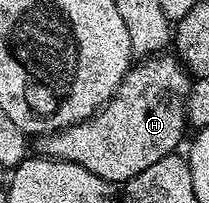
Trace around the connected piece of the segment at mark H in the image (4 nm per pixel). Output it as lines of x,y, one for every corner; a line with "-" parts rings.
157,54
141,59
128,69
120,89
99,112
88,120
39,137
35,151
49,160
74,162
113,186
123,186
179,149
176,147
188,124
184,107
189,87
190,73
175,55

